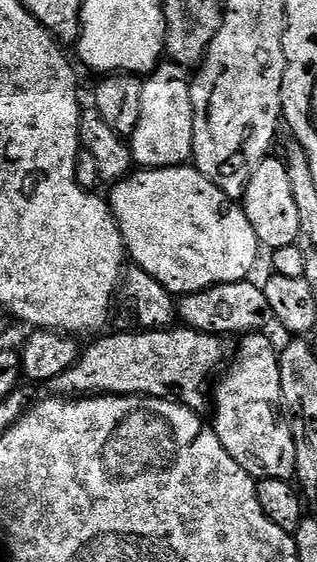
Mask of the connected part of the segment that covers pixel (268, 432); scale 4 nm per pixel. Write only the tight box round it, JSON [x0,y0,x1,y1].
[212,331,296,481]

